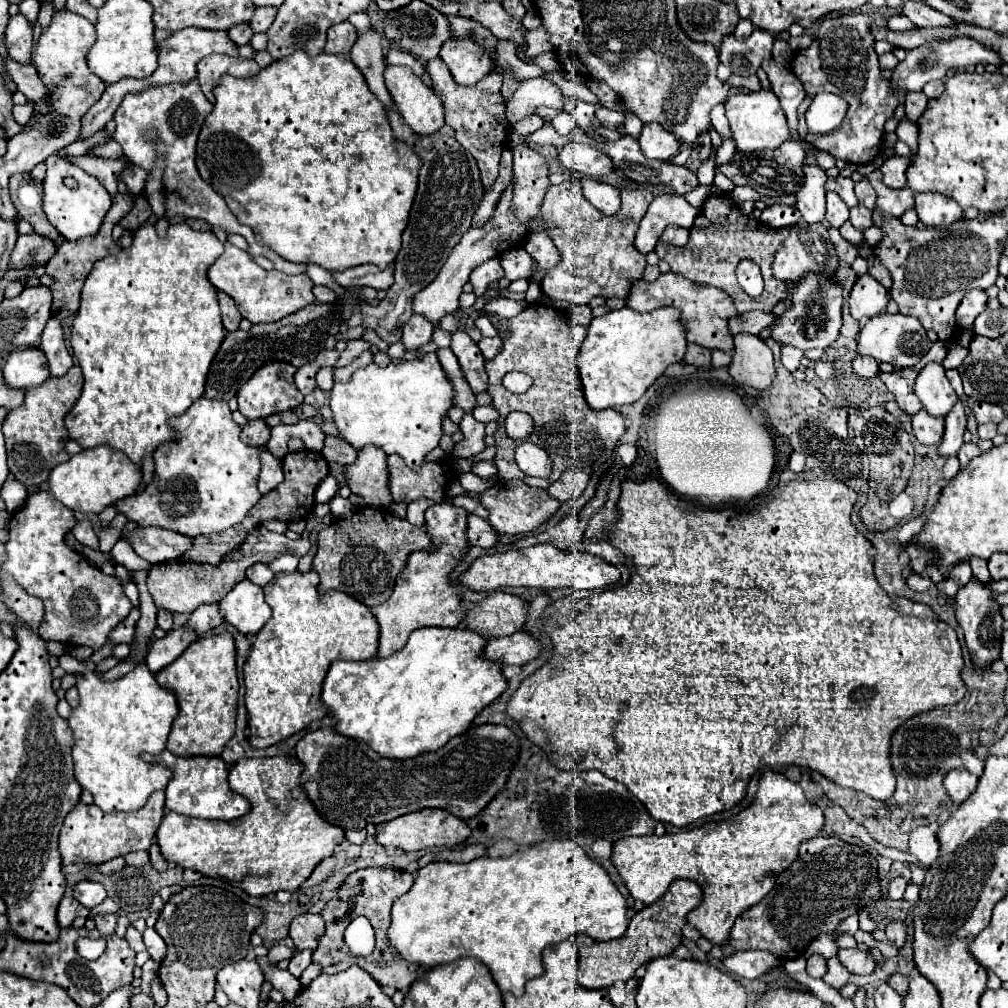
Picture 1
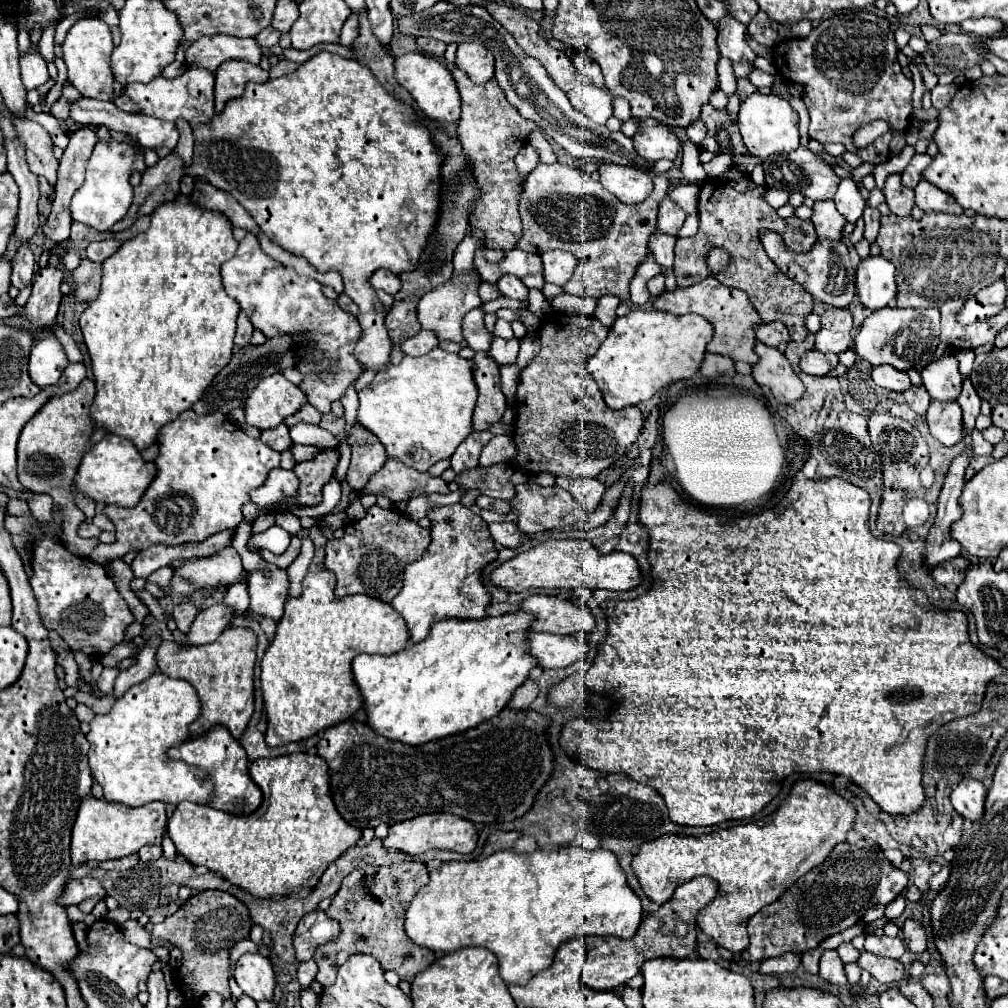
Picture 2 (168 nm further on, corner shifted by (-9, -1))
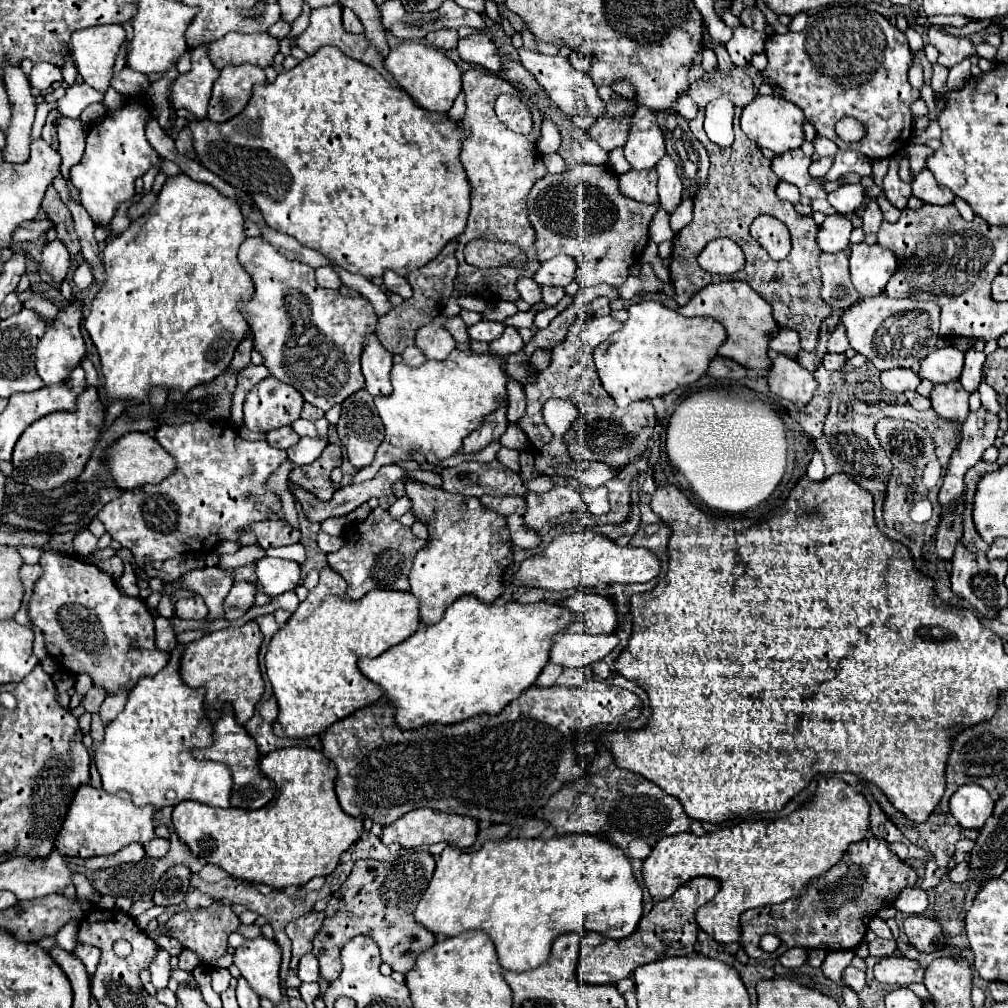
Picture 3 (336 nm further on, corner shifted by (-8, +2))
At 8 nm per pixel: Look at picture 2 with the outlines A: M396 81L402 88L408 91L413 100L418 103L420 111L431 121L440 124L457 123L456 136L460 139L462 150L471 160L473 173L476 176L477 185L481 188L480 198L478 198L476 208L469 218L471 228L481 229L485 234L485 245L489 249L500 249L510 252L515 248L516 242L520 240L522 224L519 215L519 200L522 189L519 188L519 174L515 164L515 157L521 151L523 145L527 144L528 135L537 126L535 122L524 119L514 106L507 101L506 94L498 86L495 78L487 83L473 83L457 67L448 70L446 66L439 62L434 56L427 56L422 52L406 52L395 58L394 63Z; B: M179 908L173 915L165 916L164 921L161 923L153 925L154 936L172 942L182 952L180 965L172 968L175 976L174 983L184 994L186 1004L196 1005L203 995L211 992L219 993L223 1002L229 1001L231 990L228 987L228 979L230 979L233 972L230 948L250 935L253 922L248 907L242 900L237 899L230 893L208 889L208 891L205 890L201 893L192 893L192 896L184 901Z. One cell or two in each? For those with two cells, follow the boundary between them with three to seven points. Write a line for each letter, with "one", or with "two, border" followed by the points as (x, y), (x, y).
A: two, border (450, 70), (449, 72), (456, 85), (460, 100), (460, 116), (457, 122)
B: one

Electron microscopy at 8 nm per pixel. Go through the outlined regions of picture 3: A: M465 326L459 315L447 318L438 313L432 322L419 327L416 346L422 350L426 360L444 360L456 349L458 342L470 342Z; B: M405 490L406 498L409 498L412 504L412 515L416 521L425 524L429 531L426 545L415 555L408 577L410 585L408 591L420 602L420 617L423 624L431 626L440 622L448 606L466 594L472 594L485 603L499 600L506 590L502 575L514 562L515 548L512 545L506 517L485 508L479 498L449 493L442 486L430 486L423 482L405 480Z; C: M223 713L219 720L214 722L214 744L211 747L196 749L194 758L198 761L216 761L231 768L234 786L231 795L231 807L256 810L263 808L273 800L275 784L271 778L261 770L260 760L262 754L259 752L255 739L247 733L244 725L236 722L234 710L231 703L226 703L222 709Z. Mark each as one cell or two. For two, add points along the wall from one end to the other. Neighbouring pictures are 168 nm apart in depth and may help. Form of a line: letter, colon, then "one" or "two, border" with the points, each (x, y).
A: two, border (446, 317), (441, 323), (442, 327), (457, 342)
B: one
C: one

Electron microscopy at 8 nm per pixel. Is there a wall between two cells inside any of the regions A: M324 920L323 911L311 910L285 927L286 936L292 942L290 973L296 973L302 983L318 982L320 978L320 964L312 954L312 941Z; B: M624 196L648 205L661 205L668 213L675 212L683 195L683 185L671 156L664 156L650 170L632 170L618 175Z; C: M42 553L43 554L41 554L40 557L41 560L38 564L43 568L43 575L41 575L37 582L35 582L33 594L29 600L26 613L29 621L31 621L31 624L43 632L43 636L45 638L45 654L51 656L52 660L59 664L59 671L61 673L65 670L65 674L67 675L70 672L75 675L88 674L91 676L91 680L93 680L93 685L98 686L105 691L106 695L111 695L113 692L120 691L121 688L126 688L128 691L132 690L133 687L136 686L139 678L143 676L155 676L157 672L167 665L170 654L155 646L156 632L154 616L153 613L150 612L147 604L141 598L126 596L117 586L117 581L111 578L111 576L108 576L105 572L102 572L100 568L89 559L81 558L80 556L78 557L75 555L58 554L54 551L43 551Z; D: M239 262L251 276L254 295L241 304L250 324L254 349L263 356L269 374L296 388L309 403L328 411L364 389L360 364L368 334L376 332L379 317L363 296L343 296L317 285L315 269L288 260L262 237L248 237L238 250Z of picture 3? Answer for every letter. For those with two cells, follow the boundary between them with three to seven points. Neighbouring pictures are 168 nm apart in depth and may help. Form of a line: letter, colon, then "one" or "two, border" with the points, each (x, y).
A: two, border (311, 953), (305, 953), (299, 959), (296, 972)
B: two, border (655, 167), (654, 170), (657, 176), (656, 187), (660, 204)
C: one
D: one

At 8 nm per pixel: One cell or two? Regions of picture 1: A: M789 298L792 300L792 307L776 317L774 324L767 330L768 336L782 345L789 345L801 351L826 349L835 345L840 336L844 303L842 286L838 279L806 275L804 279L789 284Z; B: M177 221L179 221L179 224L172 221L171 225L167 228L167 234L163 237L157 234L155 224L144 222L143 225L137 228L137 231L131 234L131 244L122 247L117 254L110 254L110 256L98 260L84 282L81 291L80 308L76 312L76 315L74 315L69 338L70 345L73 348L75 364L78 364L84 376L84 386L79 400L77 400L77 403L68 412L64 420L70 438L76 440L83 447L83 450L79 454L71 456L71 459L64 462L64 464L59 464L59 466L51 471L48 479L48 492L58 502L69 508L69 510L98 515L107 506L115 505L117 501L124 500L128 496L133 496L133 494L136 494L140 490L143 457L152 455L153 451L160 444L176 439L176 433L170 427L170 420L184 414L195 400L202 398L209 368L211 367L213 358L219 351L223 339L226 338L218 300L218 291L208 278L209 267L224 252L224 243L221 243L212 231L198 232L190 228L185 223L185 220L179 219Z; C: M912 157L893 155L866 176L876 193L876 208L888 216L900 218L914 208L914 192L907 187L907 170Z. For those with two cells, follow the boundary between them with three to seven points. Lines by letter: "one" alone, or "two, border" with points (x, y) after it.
A: one
B: two, border (83, 449), (108, 444), (122, 451), (140, 467)
C: two, border (880, 168), (882, 181), (887, 186), (892, 188), (906, 187)

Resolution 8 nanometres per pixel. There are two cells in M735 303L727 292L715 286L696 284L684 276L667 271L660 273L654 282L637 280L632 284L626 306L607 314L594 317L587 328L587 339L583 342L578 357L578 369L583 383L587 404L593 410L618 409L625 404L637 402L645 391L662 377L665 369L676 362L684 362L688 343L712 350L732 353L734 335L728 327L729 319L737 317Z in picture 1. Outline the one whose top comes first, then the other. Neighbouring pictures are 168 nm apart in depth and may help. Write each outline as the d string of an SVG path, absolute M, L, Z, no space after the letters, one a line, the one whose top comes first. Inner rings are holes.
M667 271L660 273L654 282L637 280L632 284L626 305L635 312L652 312L655 308L672 307L681 312L681 321L687 329L688 343L704 346L712 350L721 350L732 353L734 350L734 335L730 333L728 327L729 319L737 317L739 311L736 310L735 303L727 292L715 286L696 284L684 276Z
M627 307L594 317L587 328L587 339L583 342L578 357L578 369L583 383L587 404L593 410L618 409L625 404L637 402L645 391L662 377L665 369L676 362L684 362L687 352L687 329L681 321L677 308L660 307L652 312L639 313Z

